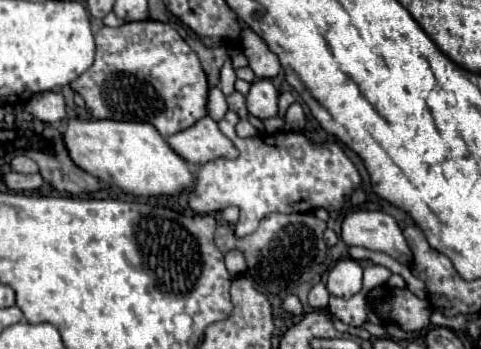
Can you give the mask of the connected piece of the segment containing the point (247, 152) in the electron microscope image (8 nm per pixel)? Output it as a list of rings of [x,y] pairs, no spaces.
[[[227,111],[227,115],[219,121],[219,129],[235,143],[235,147],[239,149],[239,157],[215,159],[201,165],[199,181],[195,183],[195,191],[189,197],[189,207],[195,213],[215,213],[215,211],[223,211],[229,205],[237,205],[241,209],[241,215],[239,215],[239,223],[235,225],[235,237],[251,235],[257,229],[259,221],[273,211],[277,213],[307,213],[315,209],[327,209],[329,213],[339,211],[343,203],[351,197],[351,193],[361,187],[361,175],[357,167],[351,163],[351,159],[343,153],[343,149],[335,141],[313,145],[303,133],[293,133],[293,131],[273,133],[265,137],[255,135],[243,139],[235,133],[237,123],[239,123],[239,115]]]

